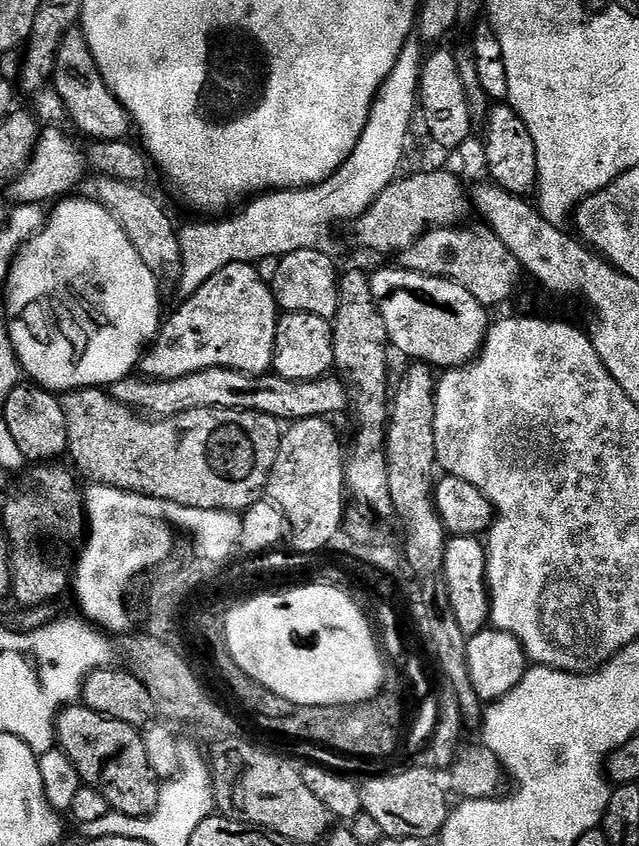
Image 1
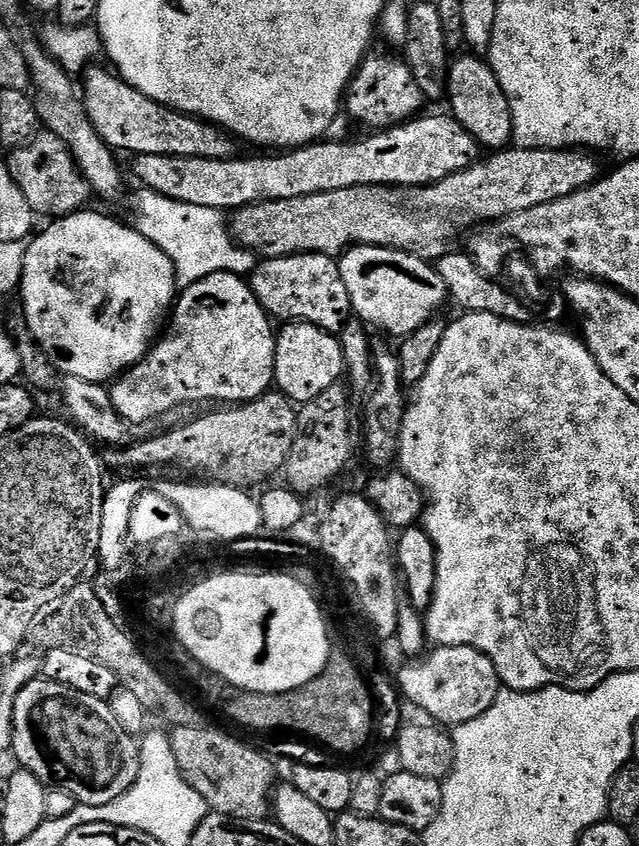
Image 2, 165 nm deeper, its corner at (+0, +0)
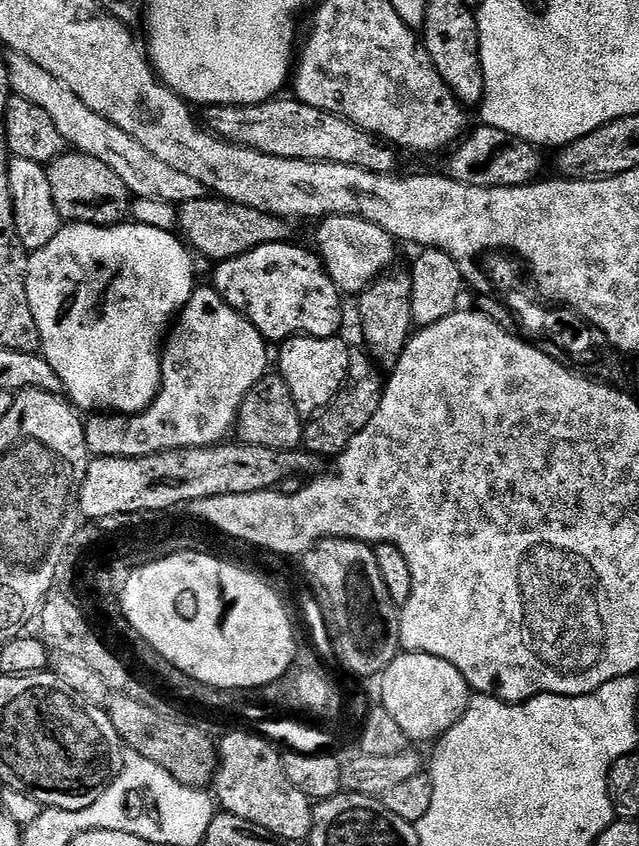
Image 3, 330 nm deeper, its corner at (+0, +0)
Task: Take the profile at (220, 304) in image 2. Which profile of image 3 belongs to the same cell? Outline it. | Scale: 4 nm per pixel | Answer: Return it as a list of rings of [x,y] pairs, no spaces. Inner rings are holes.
[[[197,287],[192,293],[192,297],[186,302],[186,306],[180,309],[166,336],[166,343],[162,348],[160,358],[160,393],[154,398],[154,402],[145,412],[136,412],[132,416],[123,414],[92,414],[87,417],[84,433],[86,434],[86,446],[93,457],[113,456],[114,458],[138,458],[139,456],[149,456],[159,452],[169,452],[179,448],[211,448],[223,441],[227,432],[231,433],[235,429],[236,421],[240,415],[240,403],[246,398],[248,393],[256,383],[269,371],[268,368],[268,348],[269,345],[264,339],[264,335],[250,323],[246,317],[238,310],[224,301],[224,298],[217,294],[215,287]]]

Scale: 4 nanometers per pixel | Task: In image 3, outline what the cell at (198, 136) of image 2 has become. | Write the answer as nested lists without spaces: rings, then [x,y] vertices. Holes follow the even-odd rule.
[[[273,98],[265,104],[220,106],[215,109],[215,135],[242,148],[270,154],[274,158],[294,158],[306,162],[326,162],[354,166],[367,172],[392,174],[396,169],[398,149],[391,140],[370,134],[341,116],[306,106],[295,98]]]

